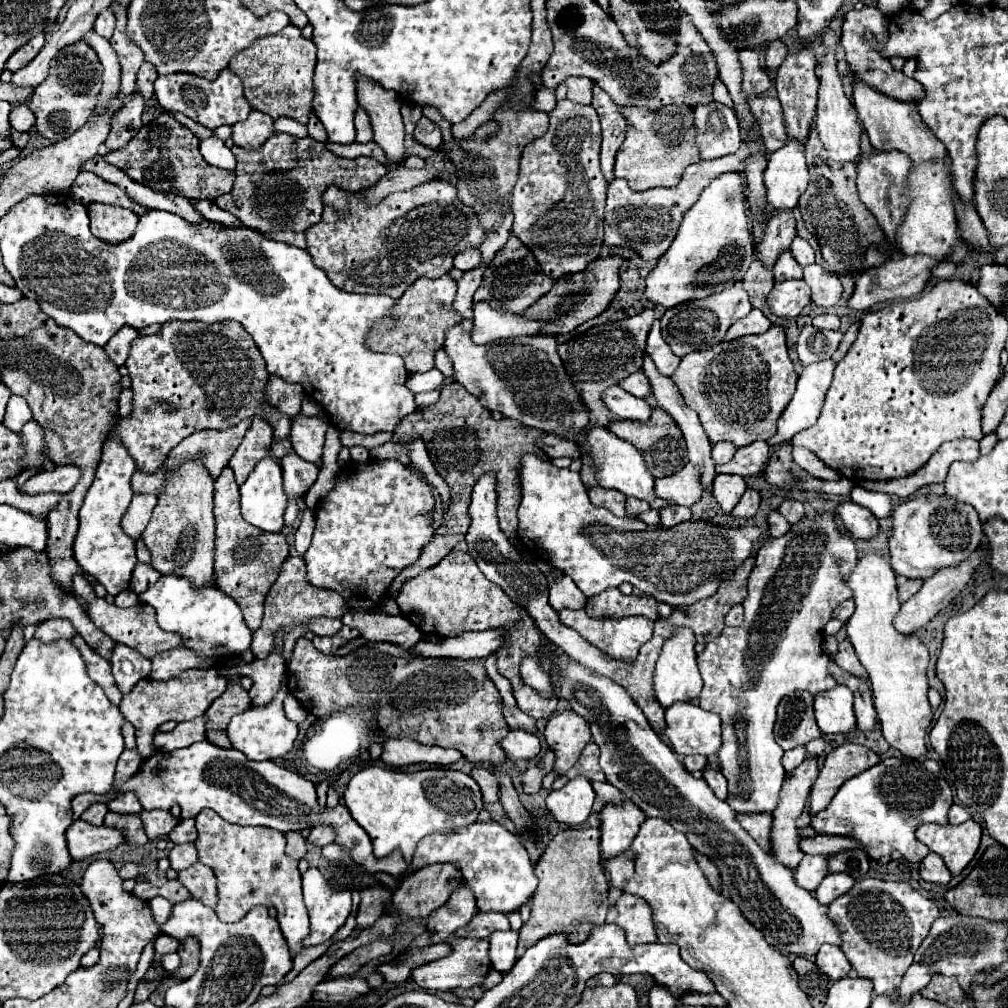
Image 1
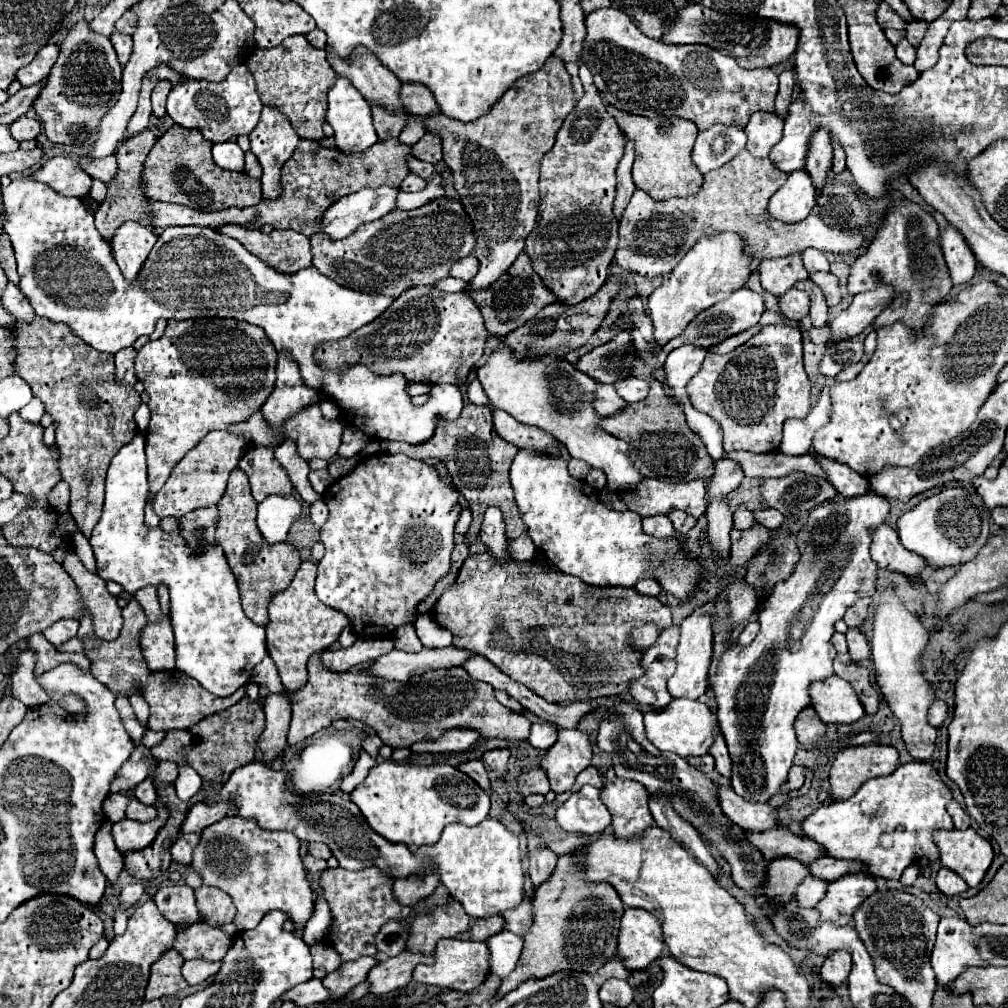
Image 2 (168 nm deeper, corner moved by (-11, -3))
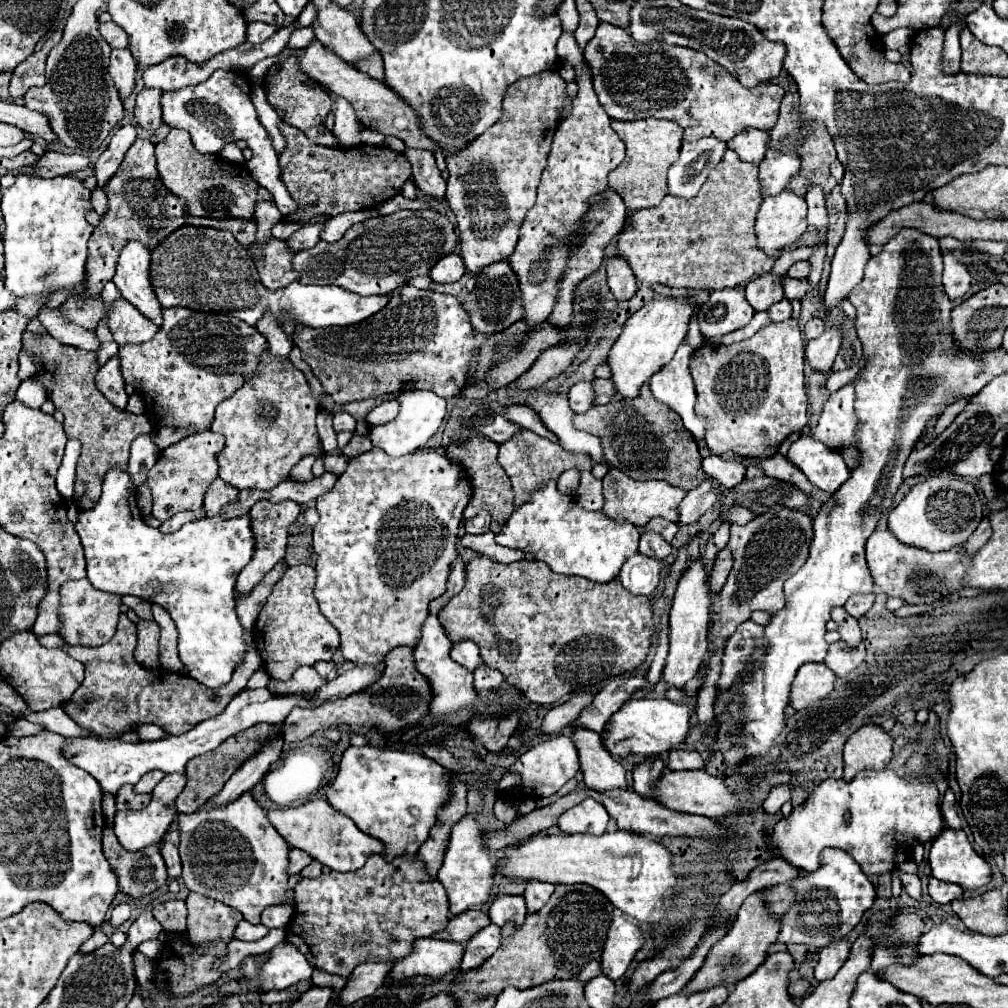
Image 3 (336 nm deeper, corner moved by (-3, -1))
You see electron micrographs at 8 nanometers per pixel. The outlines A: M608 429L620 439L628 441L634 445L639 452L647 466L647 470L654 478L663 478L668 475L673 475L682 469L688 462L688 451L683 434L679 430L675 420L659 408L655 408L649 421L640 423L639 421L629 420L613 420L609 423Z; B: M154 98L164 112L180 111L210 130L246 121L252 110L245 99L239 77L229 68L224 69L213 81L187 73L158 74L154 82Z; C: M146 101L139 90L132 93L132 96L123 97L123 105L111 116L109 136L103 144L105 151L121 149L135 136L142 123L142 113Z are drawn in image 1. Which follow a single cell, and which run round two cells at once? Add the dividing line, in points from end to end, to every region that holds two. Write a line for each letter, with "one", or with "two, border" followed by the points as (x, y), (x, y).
A: one
B: one
C: one

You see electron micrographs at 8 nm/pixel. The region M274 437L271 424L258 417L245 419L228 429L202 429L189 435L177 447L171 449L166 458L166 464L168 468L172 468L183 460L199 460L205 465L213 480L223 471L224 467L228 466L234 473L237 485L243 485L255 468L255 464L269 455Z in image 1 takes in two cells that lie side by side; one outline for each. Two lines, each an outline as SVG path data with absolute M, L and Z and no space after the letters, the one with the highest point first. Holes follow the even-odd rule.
M258 417L252 418L251 428L245 433L228 463L228 467L234 473L237 485L243 485L255 468L255 464L269 455L274 437L273 427L268 421Z
M248 418L228 429L197 431L171 449L166 464L172 468L183 460L199 460L214 480L228 466L251 424L252 418Z

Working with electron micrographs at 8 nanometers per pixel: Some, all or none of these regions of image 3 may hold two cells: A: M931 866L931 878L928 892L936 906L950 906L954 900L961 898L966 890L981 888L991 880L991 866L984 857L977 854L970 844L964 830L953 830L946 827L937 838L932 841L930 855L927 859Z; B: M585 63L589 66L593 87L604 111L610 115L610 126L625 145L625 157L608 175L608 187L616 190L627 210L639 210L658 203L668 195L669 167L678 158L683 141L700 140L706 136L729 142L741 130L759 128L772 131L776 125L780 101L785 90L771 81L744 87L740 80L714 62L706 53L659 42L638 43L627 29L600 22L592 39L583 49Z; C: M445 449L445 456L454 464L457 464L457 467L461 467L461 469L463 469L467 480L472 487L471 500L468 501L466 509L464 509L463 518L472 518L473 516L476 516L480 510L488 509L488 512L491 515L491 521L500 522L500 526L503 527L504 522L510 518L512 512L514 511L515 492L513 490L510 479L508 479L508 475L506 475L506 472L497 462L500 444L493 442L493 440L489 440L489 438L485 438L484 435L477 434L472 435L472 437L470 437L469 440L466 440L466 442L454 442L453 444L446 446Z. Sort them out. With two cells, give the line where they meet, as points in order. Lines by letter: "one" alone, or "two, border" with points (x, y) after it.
A: two, border (932, 877), (957, 883), (964, 891)
B: two, border (612, 120), (630, 120), (647, 117), (671, 119), (682, 128), (683, 140)
C: one

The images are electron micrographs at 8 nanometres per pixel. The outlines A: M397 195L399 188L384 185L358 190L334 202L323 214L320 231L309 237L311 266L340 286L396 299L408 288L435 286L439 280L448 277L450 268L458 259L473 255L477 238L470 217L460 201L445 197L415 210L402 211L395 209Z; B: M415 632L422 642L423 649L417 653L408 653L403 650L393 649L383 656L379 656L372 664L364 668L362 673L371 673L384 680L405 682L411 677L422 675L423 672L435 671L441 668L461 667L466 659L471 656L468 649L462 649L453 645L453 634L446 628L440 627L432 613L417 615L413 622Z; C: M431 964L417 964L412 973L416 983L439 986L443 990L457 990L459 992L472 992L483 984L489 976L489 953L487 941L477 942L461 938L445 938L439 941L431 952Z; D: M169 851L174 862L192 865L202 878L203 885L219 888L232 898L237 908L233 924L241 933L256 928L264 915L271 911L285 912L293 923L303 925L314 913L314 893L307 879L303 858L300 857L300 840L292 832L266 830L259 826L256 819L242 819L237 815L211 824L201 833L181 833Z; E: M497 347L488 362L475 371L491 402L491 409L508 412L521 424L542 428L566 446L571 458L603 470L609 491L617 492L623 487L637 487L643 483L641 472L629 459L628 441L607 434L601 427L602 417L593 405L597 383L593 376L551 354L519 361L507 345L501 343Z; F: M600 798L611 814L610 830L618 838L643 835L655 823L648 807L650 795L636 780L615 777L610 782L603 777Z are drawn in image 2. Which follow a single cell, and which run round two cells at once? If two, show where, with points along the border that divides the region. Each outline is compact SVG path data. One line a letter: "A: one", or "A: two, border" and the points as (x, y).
A: two, border (395, 209), (378, 219), (358, 225), (348, 235), (339, 239), (331, 239), (319, 231)
B: two, border (453, 645), (441, 648), (423, 648)
C: one
D: two, border (200, 833), (198, 842), (192, 850), (191, 864)
E: one
F: one

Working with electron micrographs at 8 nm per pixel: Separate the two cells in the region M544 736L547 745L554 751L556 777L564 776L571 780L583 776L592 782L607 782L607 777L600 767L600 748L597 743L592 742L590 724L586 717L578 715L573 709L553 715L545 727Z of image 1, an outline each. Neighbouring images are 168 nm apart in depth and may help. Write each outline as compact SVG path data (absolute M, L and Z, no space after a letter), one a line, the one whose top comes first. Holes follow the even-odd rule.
M573 709L553 715L545 727L544 736L547 745L554 751L556 777L564 776L586 745L592 742L589 722Z
M589 742L583 749L576 763L571 766L571 769L564 773L564 777L567 780L571 780L578 776L583 776L592 782L606 783L607 777L603 769L600 767L599 762L600 748L597 743Z

